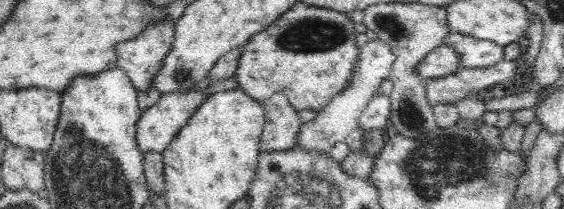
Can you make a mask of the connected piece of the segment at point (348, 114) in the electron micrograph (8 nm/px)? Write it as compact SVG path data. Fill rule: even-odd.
M379 38L367 42L362 48L359 48L359 56L357 56L357 62L353 68L353 78L348 81L343 92L331 98L329 104L317 111L317 116L311 122L301 124L295 140L295 147L303 147L307 151L327 153L337 142L344 142L349 133L360 126L360 116L369 101L376 95L378 86L385 79L390 78L395 57L391 47Z

